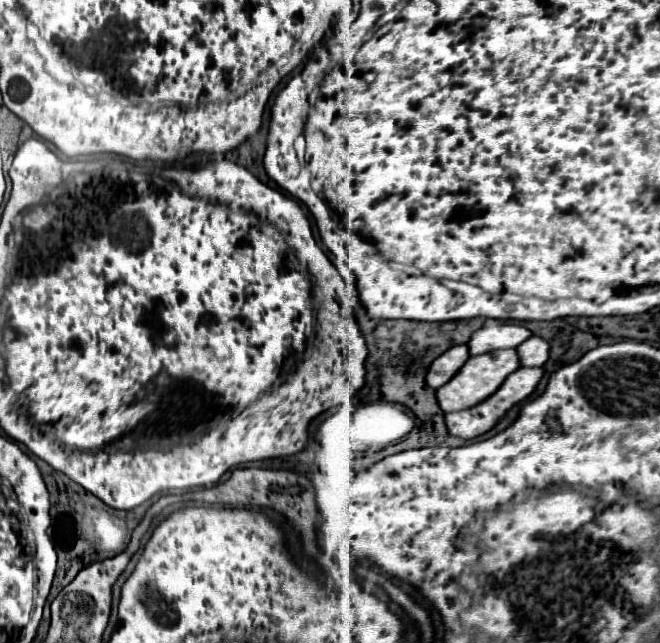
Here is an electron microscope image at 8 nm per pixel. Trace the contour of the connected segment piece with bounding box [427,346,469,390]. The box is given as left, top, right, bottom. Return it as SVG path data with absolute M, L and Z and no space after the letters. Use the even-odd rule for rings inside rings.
M455 346L451 350L447 350L447 354L439 356L433 364L431 370L427 372L427 384L437 390L443 384L447 384L467 362L469 358L469 348L467 346Z

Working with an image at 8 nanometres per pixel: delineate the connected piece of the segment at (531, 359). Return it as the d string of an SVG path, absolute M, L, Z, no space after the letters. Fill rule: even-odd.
M533 336L529 338L529 342L519 346L517 350L519 350L519 356L523 358L523 366L543 366L549 360L551 346L547 340Z

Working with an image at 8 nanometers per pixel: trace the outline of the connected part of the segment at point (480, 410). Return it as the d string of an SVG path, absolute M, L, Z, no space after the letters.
M519 368L515 374L511 374L503 386L491 394L487 400L483 400L481 404L473 406L473 408L467 408L467 410L459 410L459 412L451 412L451 414L445 414L445 424L449 428L449 434L453 436L459 436L459 438L465 438L465 440L471 440L471 438L477 438L477 436L483 436L485 432L489 432L515 404L523 402L525 398L529 398L533 394L533 390L537 388L541 376L545 374L543 368Z

